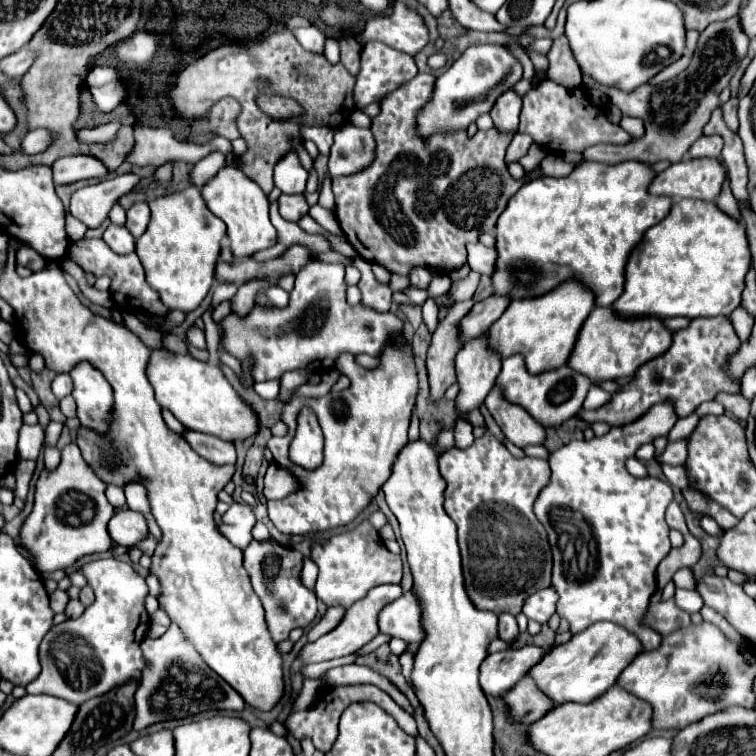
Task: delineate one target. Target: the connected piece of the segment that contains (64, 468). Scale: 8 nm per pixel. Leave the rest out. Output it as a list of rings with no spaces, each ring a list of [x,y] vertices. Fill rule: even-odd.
[[[68,444],[62,450],[62,462],[56,470],[42,470],[36,482],[34,510],[20,530],[20,544],[36,556],[38,572],[64,570],[72,566],[80,556],[104,552],[112,546],[108,522],[114,516],[114,508],[106,500],[104,490],[106,484],[84,462],[76,444]]]

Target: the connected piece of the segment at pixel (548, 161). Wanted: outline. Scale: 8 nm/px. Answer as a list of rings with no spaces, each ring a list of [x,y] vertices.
[[[546,156],[546,158],[542,160],[540,168],[542,168],[542,172],[544,172],[546,176],[556,176],[556,178],[568,176],[568,174],[574,170],[572,164],[564,162],[562,158],[556,158],[556,156]]]

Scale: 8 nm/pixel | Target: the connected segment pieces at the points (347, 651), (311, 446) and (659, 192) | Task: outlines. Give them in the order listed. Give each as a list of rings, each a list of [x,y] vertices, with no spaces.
[[[384,584],[384,586],[376,586],[372,588],[372,592],[368,592],[366,598],[358,600],[356,604],[352,604],[344,618],[340,620],[340,624],[330,630],[328,634],[324,634],[322,638],[318,638],[316,642],[308,642],[302,650],[300,650],[300,658],[306,662],[306,664],[312,664],[312,662],[326,662],[326,660],[334,660],[334,658],[342,658],[342,656],[350,656],[354,654],[356,650],[360,650],[364,644],[368,644],[376,634],[378,634],[378,622],[376,622],[376,616],[380,612],[380,608],[384,608],[384,604],[390,604],[392,600],[400,598],[402,594],[402,588],[398,584]]]
[[[304,406],[298,414],[298,430],[290,444],[292,462],[308,470],[320,466],[322,460],[322,430],[314,411]]]
[[[698,158],[670,164],[656,174],[648,186],[652,196],[670,196],[674,200],[694,198],[714,202],[724,182],[724,166],[716,158]]]

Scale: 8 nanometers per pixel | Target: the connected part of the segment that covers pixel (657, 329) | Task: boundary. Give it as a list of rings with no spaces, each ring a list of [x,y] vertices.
[[[594,308],[580,328],[566,366],[578,374],[584,374],[592,384],[626,378],[632,376],[644,362],[664,354],[668,350],[670,336],[672,332],[666,330],[658,318],[626,320],[616,316],[612,308]]]

